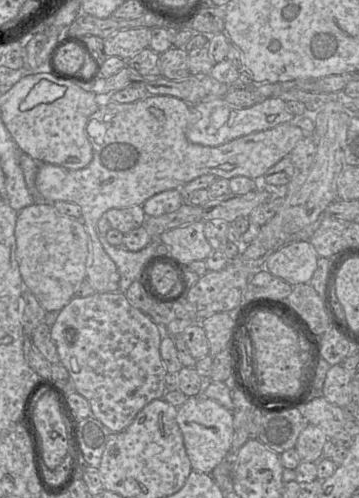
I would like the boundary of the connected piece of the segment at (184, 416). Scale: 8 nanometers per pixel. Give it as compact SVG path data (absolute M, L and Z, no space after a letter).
M200 393L188 397L186 402L177 408L176 419L192 470L211 474L230 451L234 434L232 412Z

